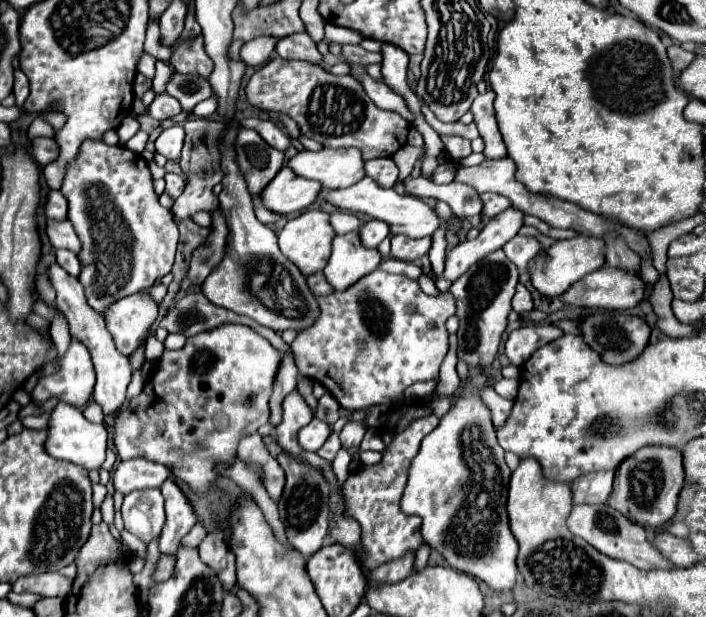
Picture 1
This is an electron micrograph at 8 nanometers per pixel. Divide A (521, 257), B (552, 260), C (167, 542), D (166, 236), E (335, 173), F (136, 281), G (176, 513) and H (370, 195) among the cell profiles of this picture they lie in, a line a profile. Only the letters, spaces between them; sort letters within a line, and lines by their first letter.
A
B
C G
D F
E
H

